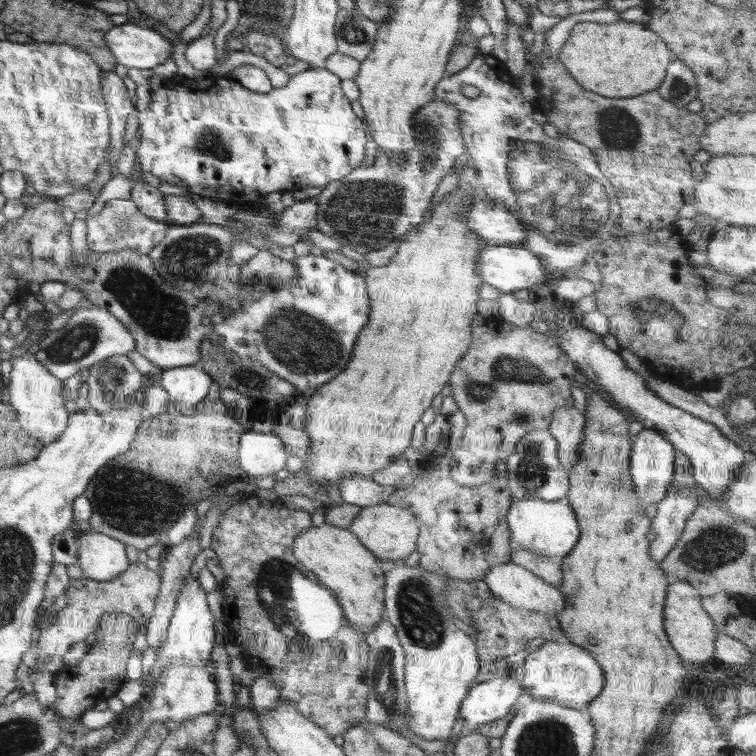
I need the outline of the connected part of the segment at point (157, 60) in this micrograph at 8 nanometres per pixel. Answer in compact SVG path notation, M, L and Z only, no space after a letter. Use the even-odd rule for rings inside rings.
M129 22L110 29L104 41L117 63L128 69L154 70L170 59L174 51L172 43L153 27L140 28Z

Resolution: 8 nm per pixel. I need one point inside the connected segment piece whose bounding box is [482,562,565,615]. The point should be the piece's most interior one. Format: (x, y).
(514, 585)

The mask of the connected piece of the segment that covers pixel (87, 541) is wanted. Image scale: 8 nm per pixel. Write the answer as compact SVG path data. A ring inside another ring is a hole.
M87 531L78 540L77 566L86 579L107 581L124 573L130 562L125 544L107 535Z

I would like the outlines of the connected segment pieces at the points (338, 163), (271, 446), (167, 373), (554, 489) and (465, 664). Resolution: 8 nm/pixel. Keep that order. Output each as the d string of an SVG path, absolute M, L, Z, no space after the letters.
M309 68L290 78L283 88L273 88L267 94L251 92L234 81L231 75L217 77L216 74L205 78L196 78L195 81L179 76L172 77L158 90L151 91L150 110L138 112L138 135L141 141L136 144L136 155L143 172L150 172L162 182L182 185L188 192L212 199L233 204L238 200L264 203L266 194L270 192L293 192L309 186L324 188L329 182L340 180L349 175L355 168L363 165L366 139L366 127L362 120L352 111L351 100L341 92L341 79L329 72L326 68Z
M246 430L239 440L238 464L252 478L272 476L285 468L284 443L272 432Z
M195 365L164 369L160 382L171 402L175 403L177 413L191 415L198 404L207 398L213 380L200 366Z
M534 430L520 439L514 454L505 459L508 470L508 491L512 502L541 499L552 502L567 497L569 490L569 467L560 464L558 444L552 433Z
M405 560L396 563L396 568L385 573L384 617L396 630L404 647L404 691L406 691L406 725L414 734L426 740L444 740L451 736L452 727L458 718L462 701L471 689L472 682L483 670L478 660L475 640L452 622L452 612L446 602L446 584L454 578L448 575L427 572L420 566L408 566Z

